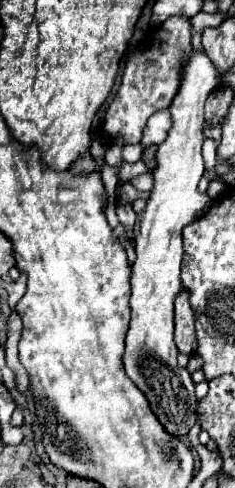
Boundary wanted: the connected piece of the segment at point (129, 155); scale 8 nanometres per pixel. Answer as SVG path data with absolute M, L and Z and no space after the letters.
M127 144L122 149L122 159L124 162L136 163L141 158L143 152L143 144Z

